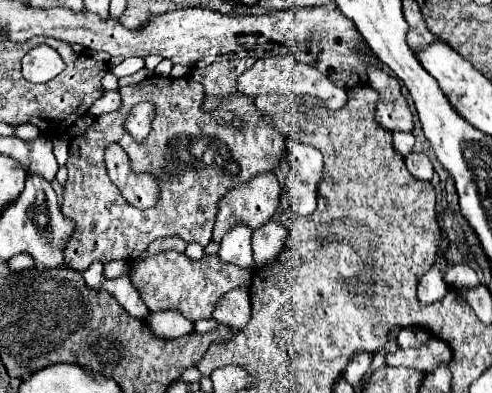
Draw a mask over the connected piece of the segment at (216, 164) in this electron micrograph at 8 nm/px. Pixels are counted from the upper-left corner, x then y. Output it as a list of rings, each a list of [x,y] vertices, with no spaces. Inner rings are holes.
[[[191,75],[179,79],[143,79],[137,85],[121,87],[119,95],[121,107],[117,111],[95,117],[91,127],[69,143],[69,179],[63,187],[61,211],[77,223],[77,233],[73,233],[69,247],[65,249],[65,267],[75,271],[85,271],[93,261],[135,261],[145,253],[147,245],[159,237],[177,235],[185,243],[199,243],[205,247],[211,241],[219,201],[257,173],[273,171],[287,153],[285,139],[259,115],[253,101],[245,95],[229,95],[221,101],[217,113],[205,113],[203,85]],[[141,101],[155,105],[155,121],[147,141],[137,145],[125,133],[123,121],[125,113]],[[235,115],[245,121],[245,129],[233,131],[229,127],[229,121]],[[111,143],[119,143],[125,149],[131,169],[143,169],[159,181],[159,201],[151,209],[135,209],[127,205],[117,187],[105,177],[103,153]]]

